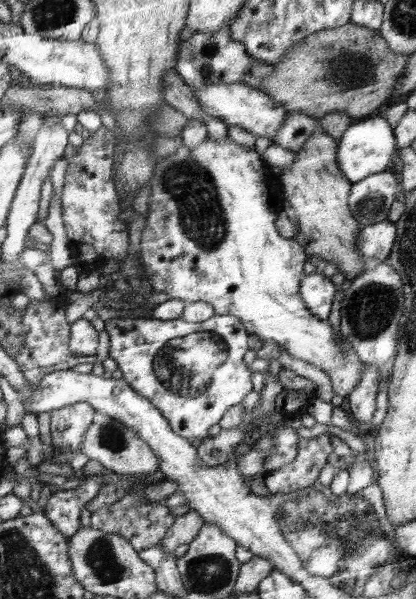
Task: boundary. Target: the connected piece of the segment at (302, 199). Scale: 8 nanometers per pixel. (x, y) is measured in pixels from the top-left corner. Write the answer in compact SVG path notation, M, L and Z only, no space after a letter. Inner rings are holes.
M320 124L317 127L303 148L295 152L297 156L293 163L281 170L278 175L279 189L285 193L285 199L291 203L297 215L298 233L293 239L299 241L310 256L318 255L319 259L328 263L335 262L345 279L353 281L367 268L364 255L357 249L362 226L350 206L353 183L340 169L339 142L325 133Z

